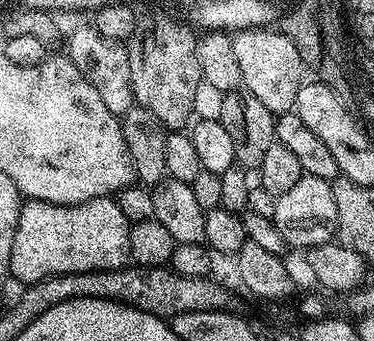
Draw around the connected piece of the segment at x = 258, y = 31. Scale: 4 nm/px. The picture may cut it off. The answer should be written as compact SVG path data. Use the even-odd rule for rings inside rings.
M266 27L248 28L247 31L236 31L231 36L233 54L237 58L237 67L241 69L242 87L265 110L273 113L290 112L294 109L297 90L304 83L303 64L291 44L282 37L270 35Z

